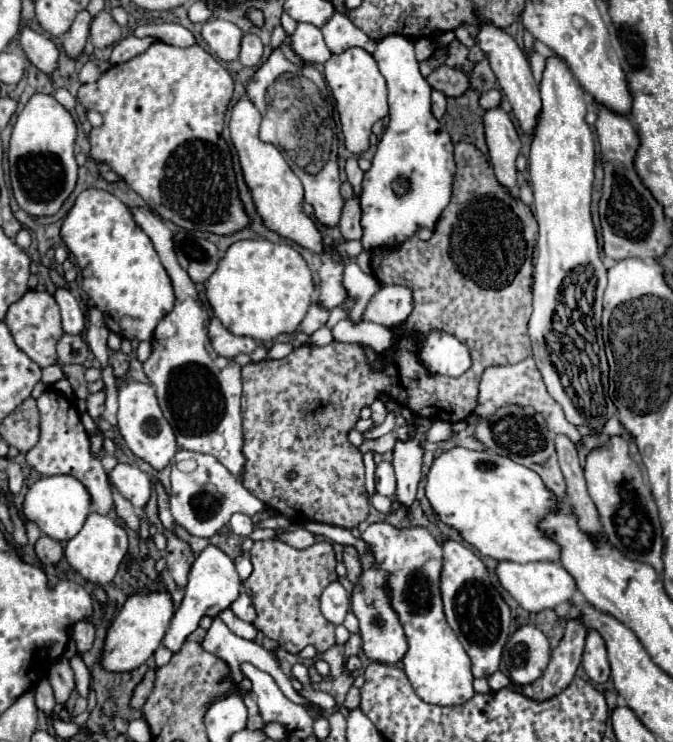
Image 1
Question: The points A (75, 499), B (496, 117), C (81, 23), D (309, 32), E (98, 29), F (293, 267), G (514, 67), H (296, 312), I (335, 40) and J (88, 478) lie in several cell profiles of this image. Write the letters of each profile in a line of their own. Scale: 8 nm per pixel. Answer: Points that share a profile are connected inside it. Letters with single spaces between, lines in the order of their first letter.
A
B
C
D
E
F H
G
I
J

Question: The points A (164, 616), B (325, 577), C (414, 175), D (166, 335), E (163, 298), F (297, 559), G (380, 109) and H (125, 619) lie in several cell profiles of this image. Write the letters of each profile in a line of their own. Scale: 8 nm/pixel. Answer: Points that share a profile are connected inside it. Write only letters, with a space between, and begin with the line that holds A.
A H
B F
C
D
E
G

